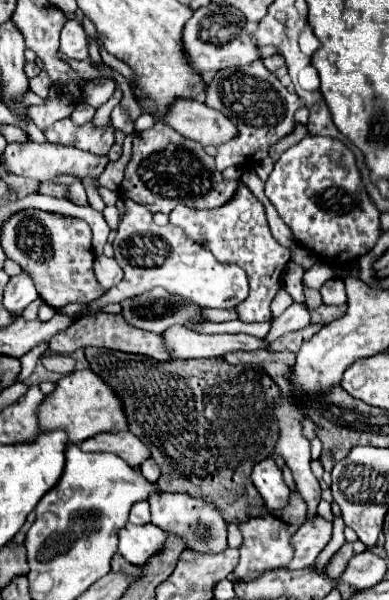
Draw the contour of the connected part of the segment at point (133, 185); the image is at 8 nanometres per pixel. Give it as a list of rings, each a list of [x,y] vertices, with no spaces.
[[[155,123],[151,129],[133,135],[133,157],[125,167],[125,179],[121,193],[131,197],[139,205],[147,205],[153,213],[171,213],[179,203],[193,209],[215,209],[225,205],[237,191],[239,181],[223,183],[221,171],[213,165],[213,157],[205,153],[203,145],[181,137],[175,129]]]

